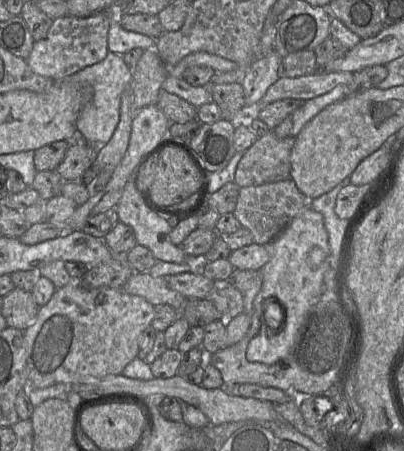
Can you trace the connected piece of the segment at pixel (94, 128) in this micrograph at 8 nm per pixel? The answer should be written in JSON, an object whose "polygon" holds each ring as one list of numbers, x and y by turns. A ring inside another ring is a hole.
{"polygon":[[112,52,102,61,62,79,91,86,91,98,76,121,76,128,87,143,99,147,111,139,120,118,121,96,129,88,132,79,132,69,126,65,123,56]]}

